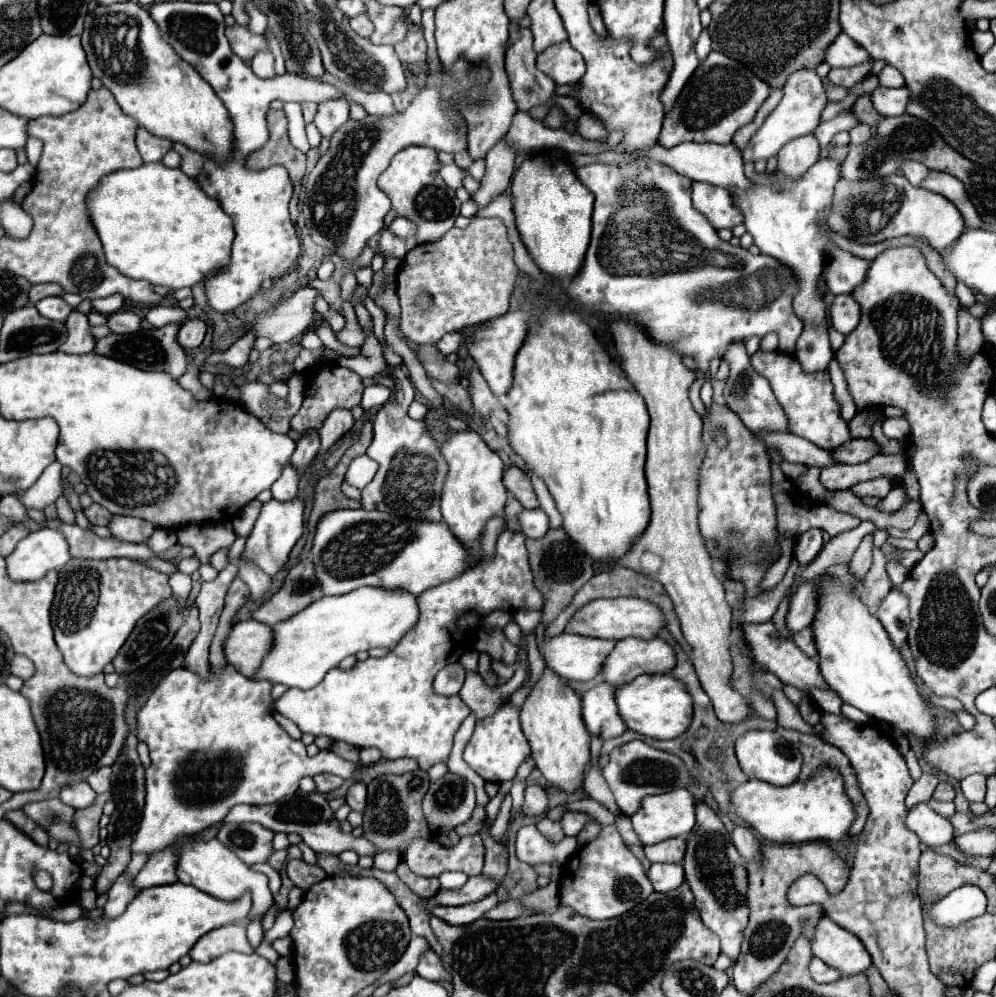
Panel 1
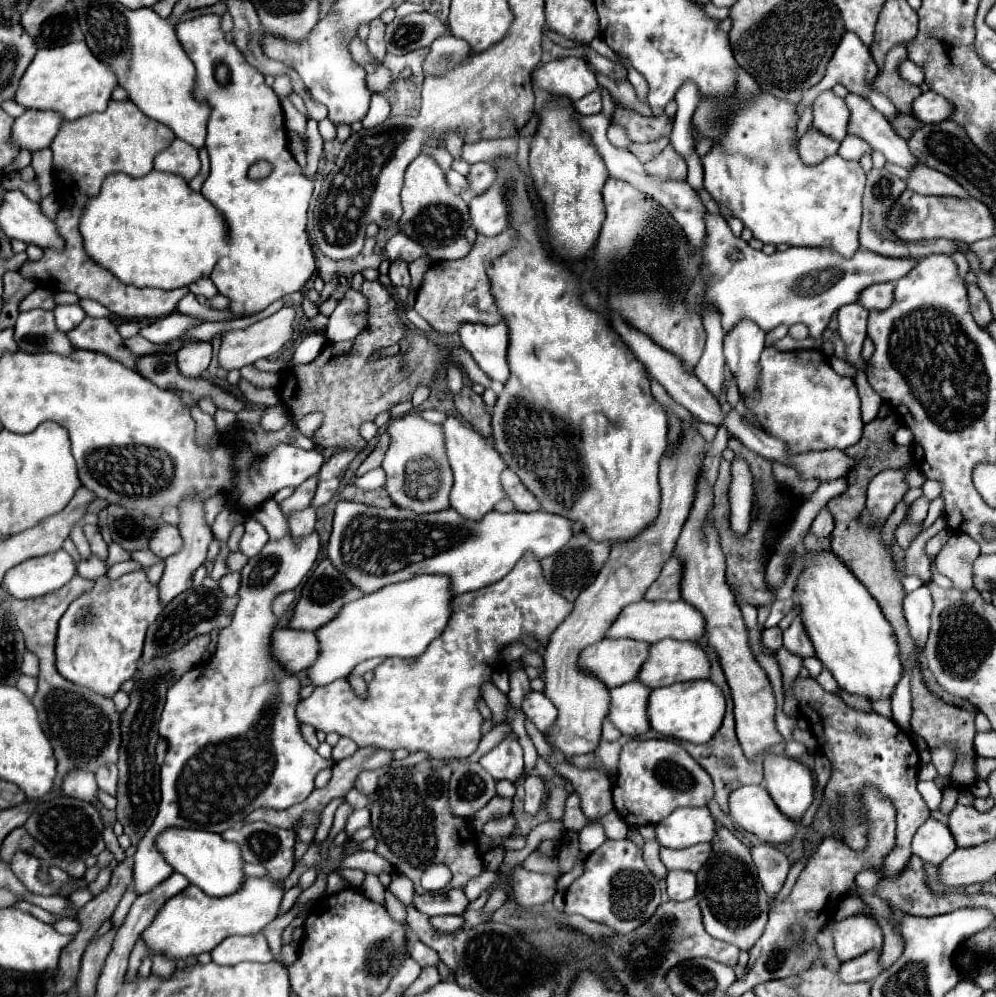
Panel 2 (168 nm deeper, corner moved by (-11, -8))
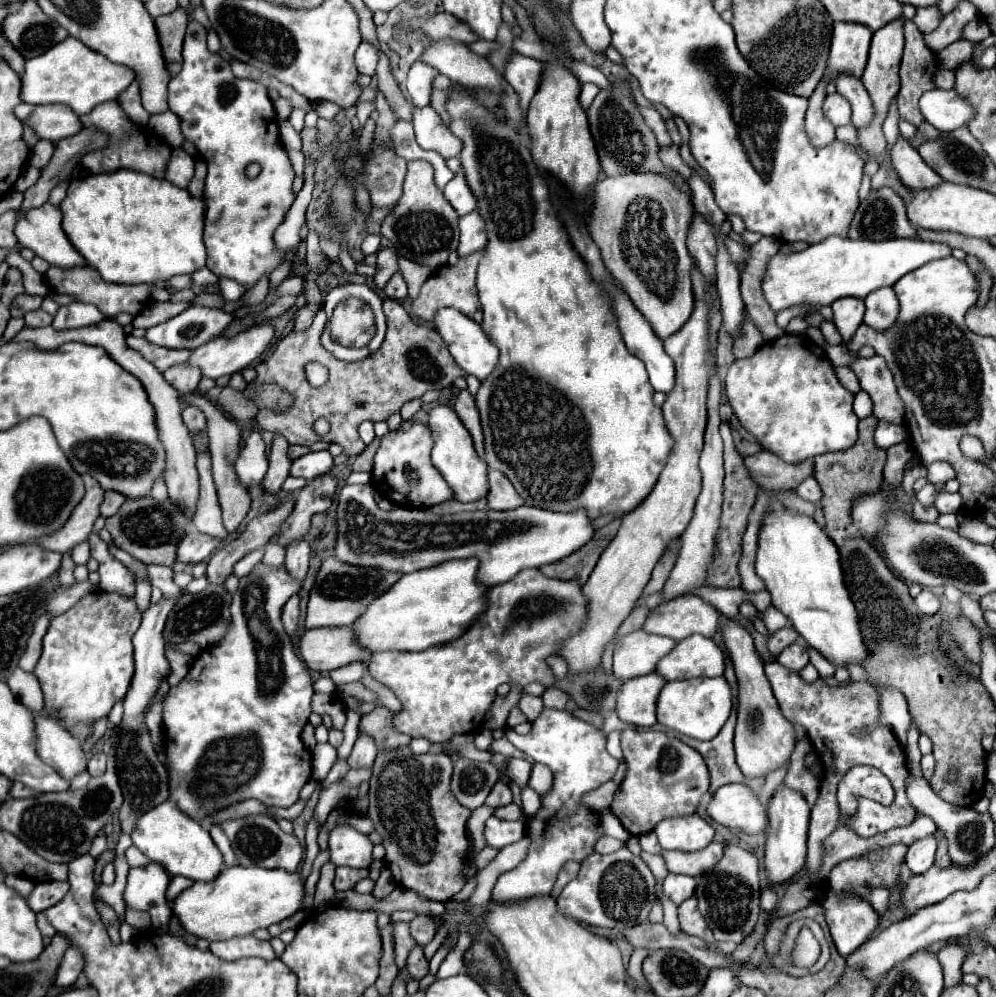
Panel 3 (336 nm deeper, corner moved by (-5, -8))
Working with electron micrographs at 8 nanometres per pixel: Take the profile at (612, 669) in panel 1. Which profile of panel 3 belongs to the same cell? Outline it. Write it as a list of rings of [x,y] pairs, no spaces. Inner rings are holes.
[[[690,635],[678,641],[676,647],[658,661],[656,673],[664,681],[720,677],[724,673],[724,655],[712,639],[702,635]]]

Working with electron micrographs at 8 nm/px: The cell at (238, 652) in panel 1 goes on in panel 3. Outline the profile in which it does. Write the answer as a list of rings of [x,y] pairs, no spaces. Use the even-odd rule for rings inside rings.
[[[326,627],[304,631],[296,649],[300,659],[312,671],[332,671],[352,661],[368,661],[368,653],[354,641],[352,627]]]

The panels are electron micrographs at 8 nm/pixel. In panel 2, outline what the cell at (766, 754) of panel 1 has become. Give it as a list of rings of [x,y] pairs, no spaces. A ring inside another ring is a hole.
[[[766,755],[764,785],[776,807],[782,811],[782,815],[788,815],[788,819],[800,821],[806,809],[812,805],[812,771],[800,761],[784,755]]]

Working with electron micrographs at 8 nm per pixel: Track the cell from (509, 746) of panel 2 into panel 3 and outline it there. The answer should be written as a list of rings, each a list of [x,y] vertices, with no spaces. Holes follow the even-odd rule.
[[[458,735],[458,737],[452,737],[450,743],[458,749],[458,755],[464,755],[464,757],[470,757],[474,761],[492,761],[492,753],[490,751],[480,751],[472,745],[472,735]]]

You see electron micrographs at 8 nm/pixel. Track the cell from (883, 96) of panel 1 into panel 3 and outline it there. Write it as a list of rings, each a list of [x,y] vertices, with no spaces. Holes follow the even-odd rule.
[[[932,89],[920,97],[920,113],[938,131],[952,131],[966,125],[972,117],[970,103],[958,93]]]

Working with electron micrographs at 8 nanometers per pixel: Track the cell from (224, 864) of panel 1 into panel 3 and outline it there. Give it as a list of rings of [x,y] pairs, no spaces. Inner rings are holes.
[[[170,801],[158,805],[152,809],[152,813],[144,813],[140,819],[138,819],[138,825],[132,833],[132,843],[150,859],[150,861],[156,861],[160,865],[164,865],[172,875],[182,875],[182,877],[188,877],[192,881],[204,881],[204,883],[210,883],[214,881],[220,871],[222,871],[222,865],[224,865],[224,859],[222,859],[222,853],[218,851],[218,847],[214,845],[210,833],[206,829],[202,829],[194,819],[188,819],[182,815],[182,811],[178,811]]]

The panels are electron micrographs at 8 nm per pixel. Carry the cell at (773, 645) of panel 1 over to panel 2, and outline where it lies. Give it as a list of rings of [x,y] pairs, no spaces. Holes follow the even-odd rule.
[[[772,627],[764,629],[762,633],[762,643],[766,649],[780,649],[782,647],[782,629],[780,627]]]

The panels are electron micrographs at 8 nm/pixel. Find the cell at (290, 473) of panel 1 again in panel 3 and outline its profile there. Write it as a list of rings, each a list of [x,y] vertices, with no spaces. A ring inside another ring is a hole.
[[[298,539],[286,545],[286,569],[298,577],[300,581],[306,577],[308,571],[308,559],[310,559],[310,545],[306,539]]]

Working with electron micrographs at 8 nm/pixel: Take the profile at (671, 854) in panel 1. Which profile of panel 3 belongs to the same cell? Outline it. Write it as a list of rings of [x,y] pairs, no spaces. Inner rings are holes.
[[[712,841],[708,847],[700,851],[662,851],[662,857],[666,861],[666,867],[670,873],[682,873],[682,875],[702,875],[704,871],[712,869],[720,857],[722,857],[722,843]]]

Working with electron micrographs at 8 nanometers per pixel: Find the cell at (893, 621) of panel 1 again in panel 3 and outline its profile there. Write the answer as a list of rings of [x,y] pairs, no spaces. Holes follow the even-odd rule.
[[[922,589],[920,595],[914,599],[914,603],[916,603],[920,615],[934,615],[940,607],[940,599],[930,589]]]

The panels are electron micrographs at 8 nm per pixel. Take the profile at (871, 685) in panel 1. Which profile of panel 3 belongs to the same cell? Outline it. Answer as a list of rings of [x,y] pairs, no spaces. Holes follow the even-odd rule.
[[[784,507],[772,509],[764,517],[764,525],[760,529],[756,573],[766,583],[766,589],[772,595],[772,605],[788,617],[796,633],[822,657],[826,657],[836,667],[862,665],[868,659],[868,647],[862,641],[858,625],[858,611],[844,585],[842,567],[838,561],[838,549],[834,549],[834,543],[830,541],[830,537],[826,537],[826,533],[818,527],[814,519],[790,513]]]

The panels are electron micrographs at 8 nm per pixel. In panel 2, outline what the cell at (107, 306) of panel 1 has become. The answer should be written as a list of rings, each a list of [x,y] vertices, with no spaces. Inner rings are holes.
[[[81,299],[79,304],[84,309],[87,316],[95,318],[111,316],[111,312],[106,307],[100,304],[95,304],[95,301],[93,300]]]

